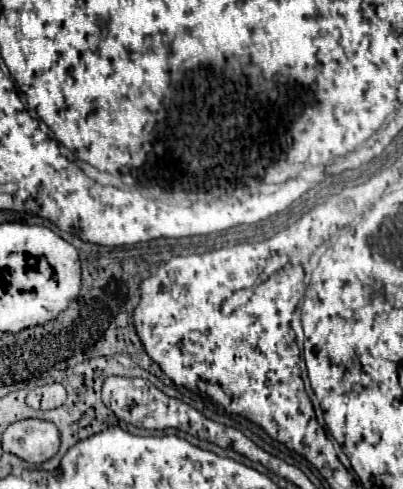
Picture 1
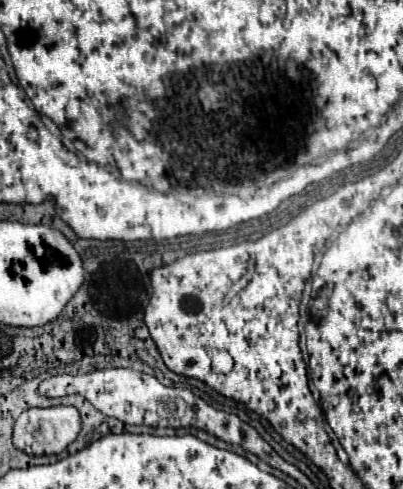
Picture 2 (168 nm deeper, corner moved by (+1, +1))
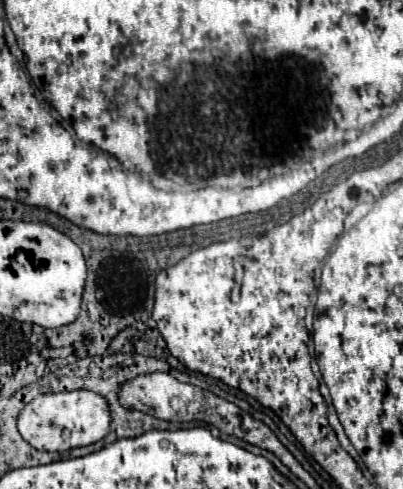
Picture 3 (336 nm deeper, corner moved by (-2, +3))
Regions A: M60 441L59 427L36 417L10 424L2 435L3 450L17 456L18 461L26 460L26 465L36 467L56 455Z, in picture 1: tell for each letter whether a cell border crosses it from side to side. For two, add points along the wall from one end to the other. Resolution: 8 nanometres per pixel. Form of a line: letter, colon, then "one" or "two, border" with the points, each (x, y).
A: one

